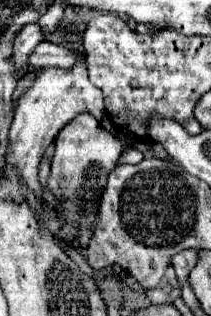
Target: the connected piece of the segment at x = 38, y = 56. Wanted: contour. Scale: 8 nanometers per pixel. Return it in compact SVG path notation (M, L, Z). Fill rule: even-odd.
M41 41L35 51L29 55L29 65L33 69L39 67L71 67L75 63L75 53L63 45L55 45L51 41Z

